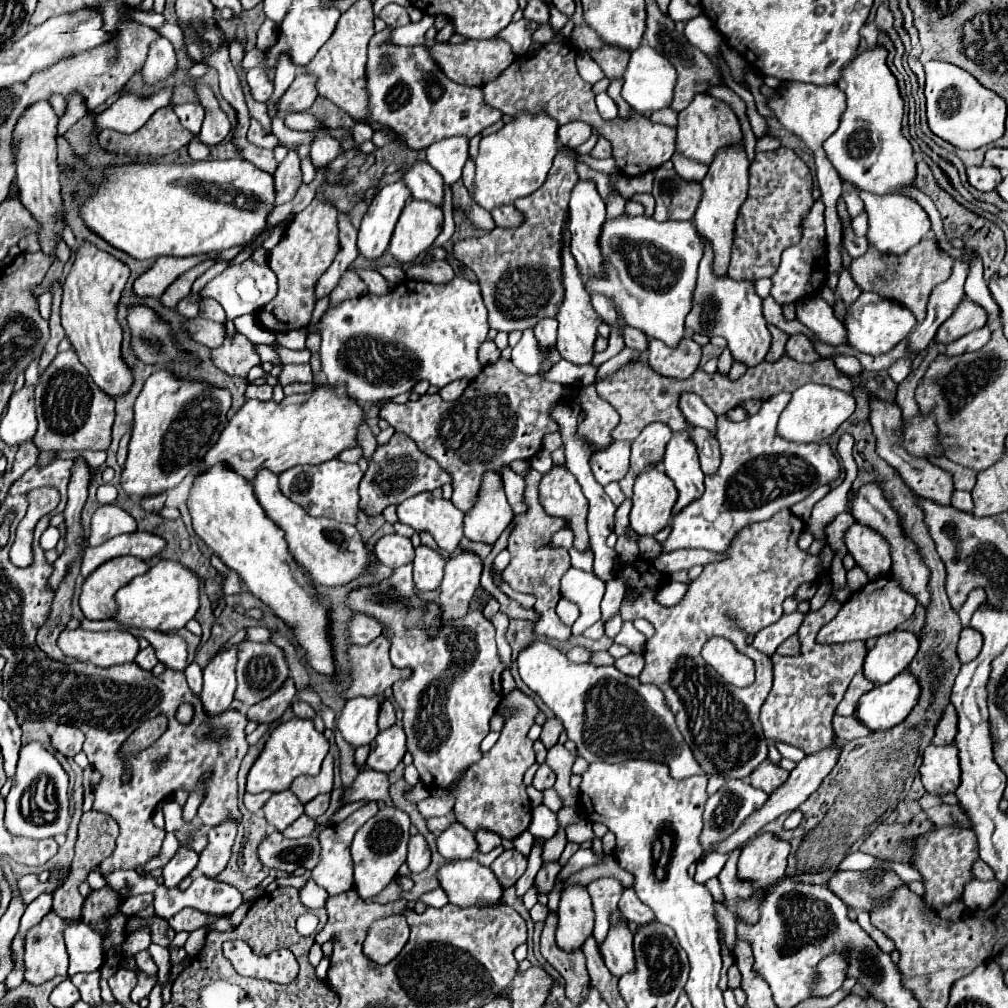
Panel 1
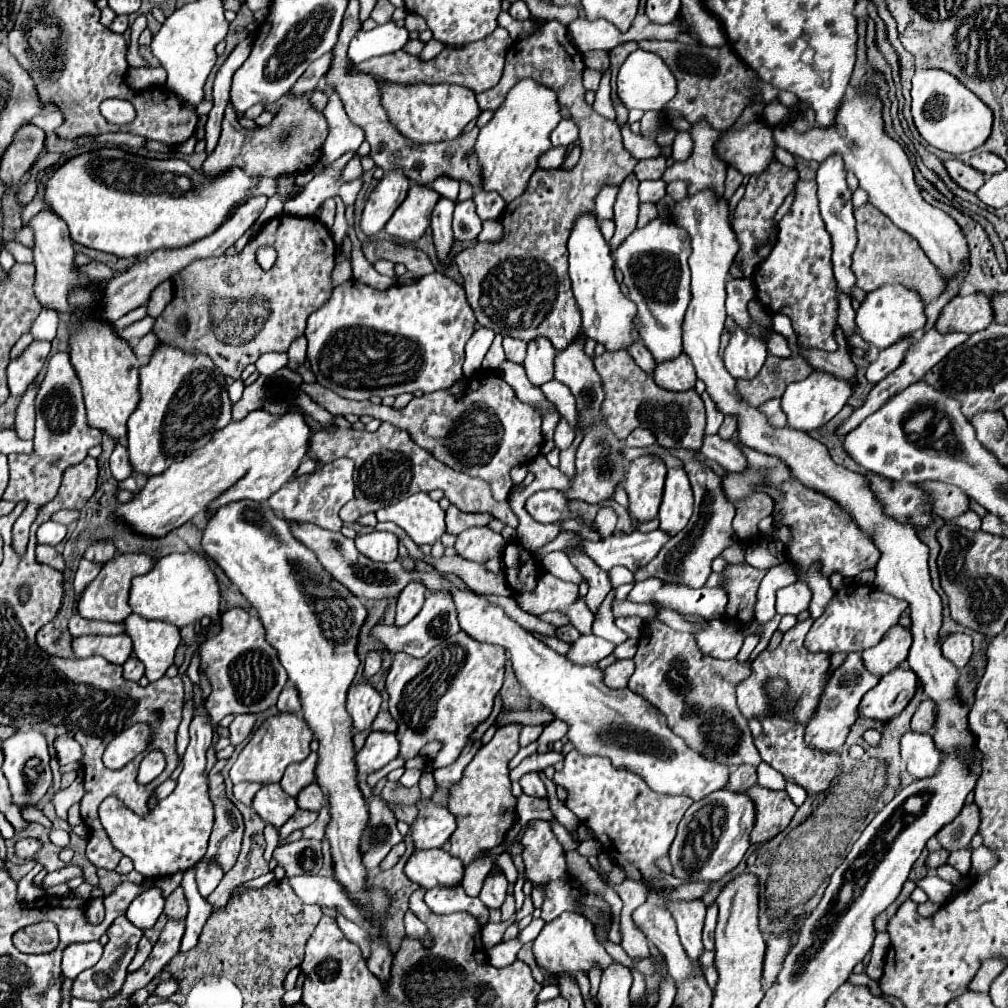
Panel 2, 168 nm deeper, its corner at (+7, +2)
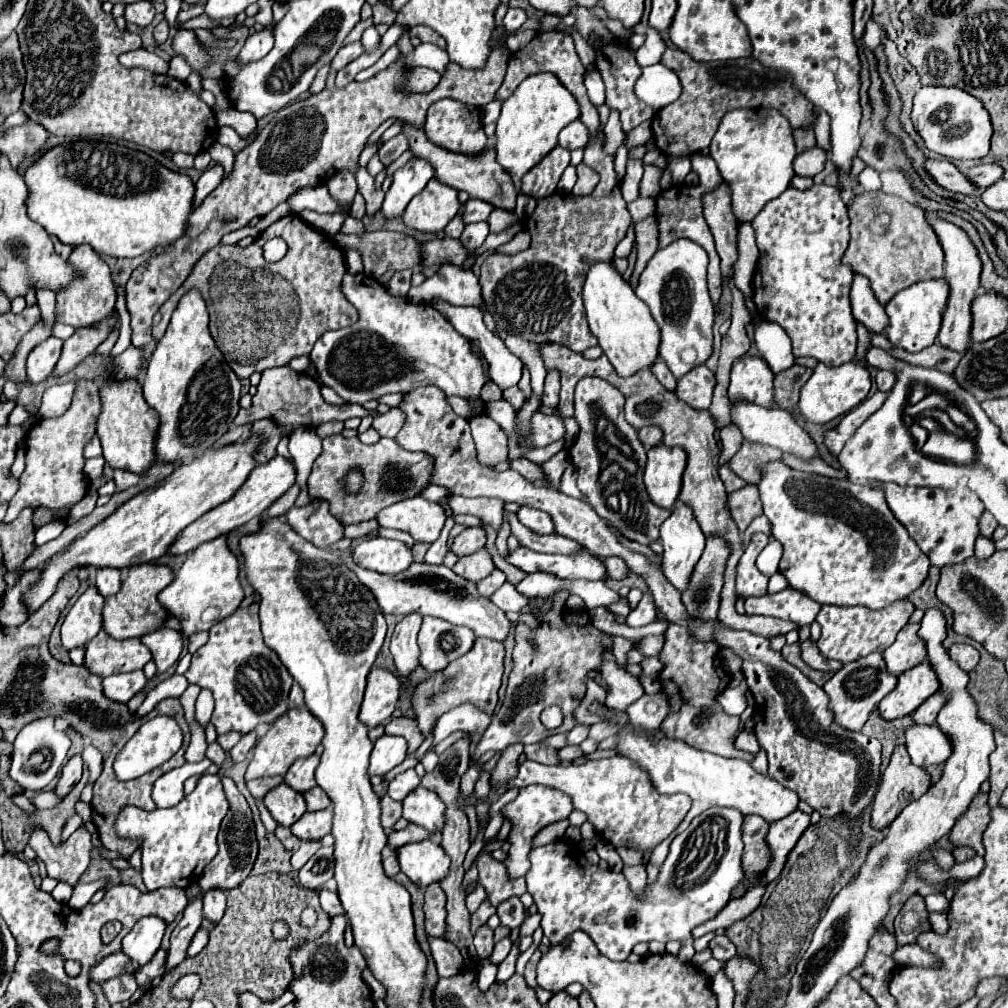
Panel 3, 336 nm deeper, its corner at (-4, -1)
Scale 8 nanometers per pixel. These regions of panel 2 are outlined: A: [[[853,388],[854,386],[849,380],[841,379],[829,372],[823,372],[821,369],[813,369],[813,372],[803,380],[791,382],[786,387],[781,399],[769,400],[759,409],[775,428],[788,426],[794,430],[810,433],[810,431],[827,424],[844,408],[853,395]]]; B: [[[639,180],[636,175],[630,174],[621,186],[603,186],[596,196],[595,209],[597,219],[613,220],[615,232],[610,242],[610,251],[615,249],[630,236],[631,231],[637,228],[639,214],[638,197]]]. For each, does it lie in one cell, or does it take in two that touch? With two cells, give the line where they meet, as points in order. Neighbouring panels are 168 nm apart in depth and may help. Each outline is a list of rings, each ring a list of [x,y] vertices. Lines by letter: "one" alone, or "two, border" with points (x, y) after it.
A: two, border (781, 399), (780, 407), (785, 414), (787, 425)
B: two, border (620, 187), (612, 206), (614, 220)

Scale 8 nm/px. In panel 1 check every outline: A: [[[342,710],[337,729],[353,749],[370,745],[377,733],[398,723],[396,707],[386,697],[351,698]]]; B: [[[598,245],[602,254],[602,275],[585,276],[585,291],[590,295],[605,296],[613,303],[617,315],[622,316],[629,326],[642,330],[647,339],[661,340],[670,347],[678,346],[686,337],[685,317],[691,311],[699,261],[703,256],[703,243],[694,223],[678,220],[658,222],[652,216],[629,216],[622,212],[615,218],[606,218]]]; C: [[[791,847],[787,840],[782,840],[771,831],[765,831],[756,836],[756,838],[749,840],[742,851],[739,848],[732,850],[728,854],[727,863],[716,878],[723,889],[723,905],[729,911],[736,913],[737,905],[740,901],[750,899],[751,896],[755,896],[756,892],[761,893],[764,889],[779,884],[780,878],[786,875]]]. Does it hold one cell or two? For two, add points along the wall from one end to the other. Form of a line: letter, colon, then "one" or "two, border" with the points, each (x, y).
A: two, border (382, 697), (379, 700), (377, 712), (377, 726), (380, 730)
B: one
C: two, border (741, 851), (736, 863), (737, 875), (742, 880), (748, 880), (753, 885), (755, 892)

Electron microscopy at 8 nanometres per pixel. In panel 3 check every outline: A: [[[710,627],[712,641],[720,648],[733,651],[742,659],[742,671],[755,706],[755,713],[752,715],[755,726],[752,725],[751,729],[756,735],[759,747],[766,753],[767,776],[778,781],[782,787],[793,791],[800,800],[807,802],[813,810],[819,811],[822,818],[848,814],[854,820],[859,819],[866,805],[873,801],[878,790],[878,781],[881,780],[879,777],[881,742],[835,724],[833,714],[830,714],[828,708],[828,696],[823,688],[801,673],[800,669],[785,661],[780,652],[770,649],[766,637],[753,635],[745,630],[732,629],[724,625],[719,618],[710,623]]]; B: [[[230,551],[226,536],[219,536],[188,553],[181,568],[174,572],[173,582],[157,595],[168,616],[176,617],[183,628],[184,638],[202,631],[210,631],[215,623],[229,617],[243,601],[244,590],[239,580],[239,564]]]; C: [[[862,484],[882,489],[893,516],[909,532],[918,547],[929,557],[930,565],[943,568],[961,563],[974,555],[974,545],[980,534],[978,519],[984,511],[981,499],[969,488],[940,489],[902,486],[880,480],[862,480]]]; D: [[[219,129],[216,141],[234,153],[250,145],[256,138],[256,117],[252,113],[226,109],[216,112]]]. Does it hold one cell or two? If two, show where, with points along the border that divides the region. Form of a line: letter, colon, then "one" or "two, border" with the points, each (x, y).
A: one
B: one
C: one
D: two, border (219, 126), (227, 124), (243, 137), (254, 130)

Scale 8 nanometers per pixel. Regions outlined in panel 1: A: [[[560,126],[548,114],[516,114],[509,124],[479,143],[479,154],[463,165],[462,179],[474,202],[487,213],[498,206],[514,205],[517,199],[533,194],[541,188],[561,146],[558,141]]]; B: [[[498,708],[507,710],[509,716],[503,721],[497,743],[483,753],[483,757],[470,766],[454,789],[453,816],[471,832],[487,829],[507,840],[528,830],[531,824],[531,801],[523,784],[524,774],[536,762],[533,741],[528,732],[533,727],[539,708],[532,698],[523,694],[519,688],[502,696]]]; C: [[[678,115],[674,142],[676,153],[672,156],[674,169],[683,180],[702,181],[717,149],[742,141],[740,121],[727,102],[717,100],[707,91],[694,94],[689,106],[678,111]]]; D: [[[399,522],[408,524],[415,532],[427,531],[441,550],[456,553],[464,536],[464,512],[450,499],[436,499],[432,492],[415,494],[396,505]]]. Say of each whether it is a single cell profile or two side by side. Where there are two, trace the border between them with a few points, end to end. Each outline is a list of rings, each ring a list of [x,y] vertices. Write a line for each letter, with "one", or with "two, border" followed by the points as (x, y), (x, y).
A: two, border (474, 159), (473, 178), (473, 196)
B: one
C: two, border (676, 153), (692, 159), (708, 165)
D: one

